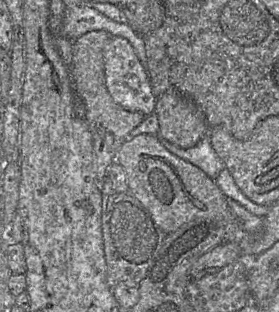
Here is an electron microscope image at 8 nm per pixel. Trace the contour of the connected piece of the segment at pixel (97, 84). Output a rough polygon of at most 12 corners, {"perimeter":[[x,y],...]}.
{"perimeter":[[91,31],[72,43],[74,114],[91,133],[123,144],[144,115],[125,110],[105,83],[113,36]]}

